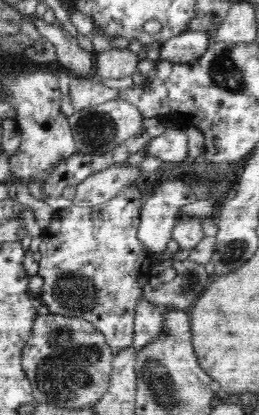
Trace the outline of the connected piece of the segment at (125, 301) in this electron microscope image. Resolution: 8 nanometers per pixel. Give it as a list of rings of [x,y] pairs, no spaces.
[[[135,185],[125,186],[124,190],[120,192],[116,197],[111,201],[106,202],[104,205],[97,205],[92,207],[86,206],[75,206],[69,208],[64,208],[60,212],[55,213],[50,226],[42,231],[41,237],[36,242],[36,247],[39,250],[41,256],[38,272],[44,280],[43,287],[41,288],[38,297],[40,298],[41,304],[44,304],[48,307],[48,310],[52,314],[62,314],[64,316],[70,317],[82,317],[85,321],[90,321],[96,329],[100,330],[100,333],[104,335],[106,343],[110,345],[110,350],[114,356],[118,354],[119,350],[122,350],[124,347],[129,347],[133,344],[133,338],[135,333],[134,326],[134,317],[135,317],[135,308],[138,304],[138,301],[144,298],[143,288],[144,285],[150,280],[152,276],[150,270],[153,266],[152,253],[148,251],[146,246],[142,244],[142,241],[137,237],[137,230],[139,226],[140,216],[141,216],[141,206],[142,202],[140,201],[141,195],[138,187]]]

